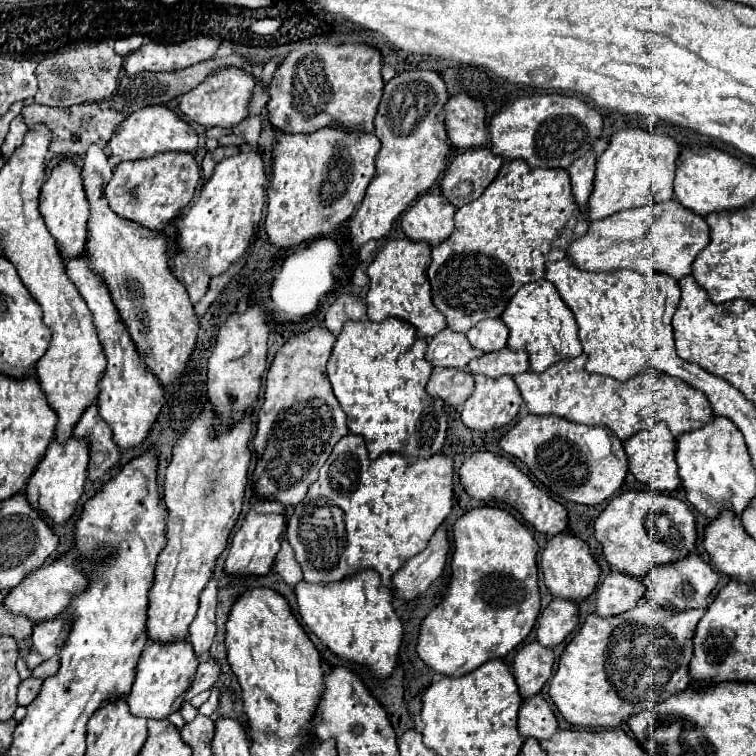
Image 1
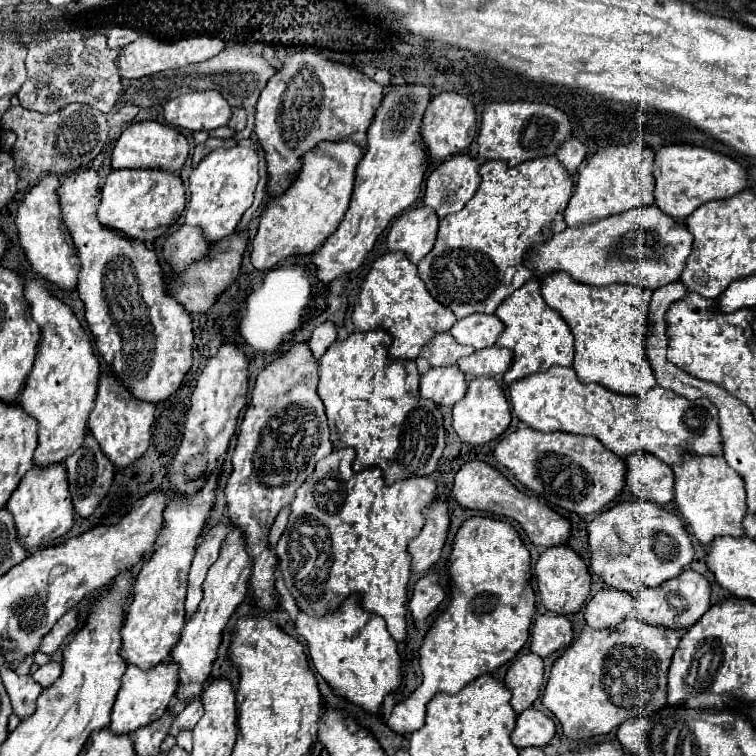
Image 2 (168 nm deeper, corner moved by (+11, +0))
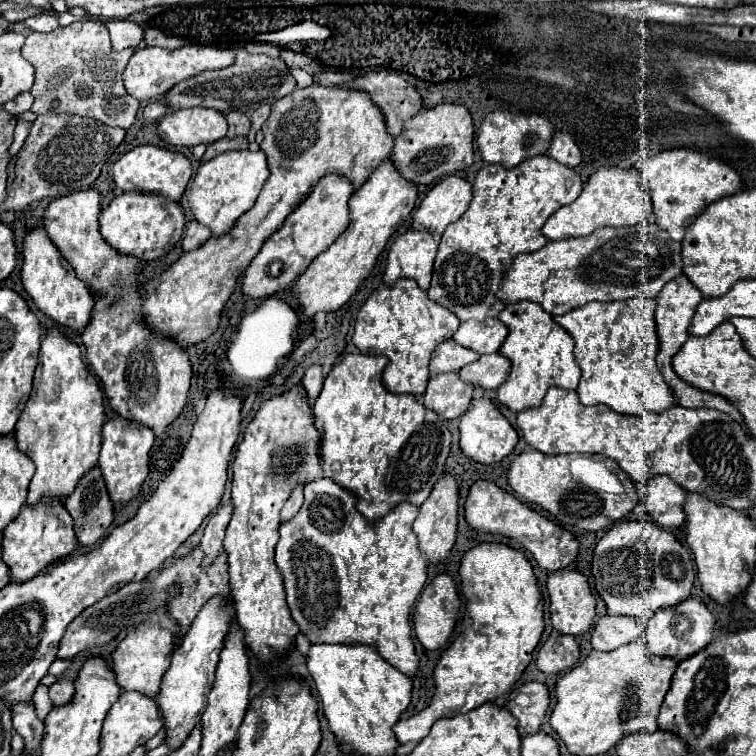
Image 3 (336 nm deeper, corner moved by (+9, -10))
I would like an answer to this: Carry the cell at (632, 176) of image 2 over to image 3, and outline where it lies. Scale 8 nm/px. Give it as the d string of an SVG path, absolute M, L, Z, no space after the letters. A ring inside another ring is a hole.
M616 166L600 168L590 176L584 190L572 204L566 204L564 208L556 210L550 216L550 220L546 220L546 224L542 226L542 234L548 240L564 240L572 236L592 234L594 230L604 226L614 226L614 228L634 226L644 222L650 214L652 214L650 188L646 182L640 182L638 172L616 168Z

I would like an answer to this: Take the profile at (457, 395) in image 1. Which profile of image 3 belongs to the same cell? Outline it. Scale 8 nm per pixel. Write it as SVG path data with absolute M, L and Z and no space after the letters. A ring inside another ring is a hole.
M454 372L438 374L430 378L422 404L424 408L434 410L438 416L452 420L468 410L468 404L472 400L472 390L474 386L462 382L460 376Z

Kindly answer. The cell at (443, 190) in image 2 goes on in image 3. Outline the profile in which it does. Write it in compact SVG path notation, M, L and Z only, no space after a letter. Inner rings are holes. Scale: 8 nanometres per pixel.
M446 176L422 200L412 218L412 228L426 230L438 238L450 222L456 222L468 210L470 200L472 184L460 176Z

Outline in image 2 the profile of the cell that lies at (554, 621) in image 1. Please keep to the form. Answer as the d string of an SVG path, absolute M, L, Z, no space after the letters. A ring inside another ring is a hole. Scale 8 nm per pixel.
M546 612L536 618L530 632L530 650L542 658L564 648L572 640L572 624L562 614Z

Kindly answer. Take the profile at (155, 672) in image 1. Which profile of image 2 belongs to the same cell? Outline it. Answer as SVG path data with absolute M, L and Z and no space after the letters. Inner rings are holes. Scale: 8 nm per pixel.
M172 660L162 662L162 664L156 664L154 668L148 668L148 670L142 670L138 666L130 664L126 674L122 676L122 688L120 688L118 698L114 702L114 708L112 708L110 728L116 730L116 734L128 734L128 732L134 732L134 730L158 720L166 712L168 702L176 694L176 688L178 688L176 662L172 662Z

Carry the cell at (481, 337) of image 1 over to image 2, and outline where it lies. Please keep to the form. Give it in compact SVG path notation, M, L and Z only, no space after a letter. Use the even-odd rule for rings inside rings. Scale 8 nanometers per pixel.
M470 314L464 320L458 320L450 334L466 346L472 348L488 348L496 344L498 336L502 334L504 324L496 316L486 316L486 314Z

